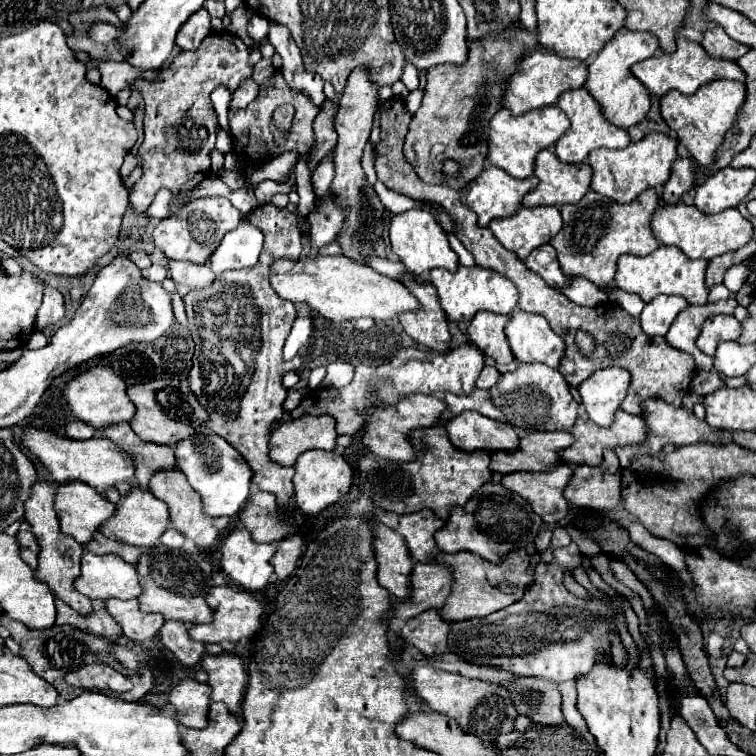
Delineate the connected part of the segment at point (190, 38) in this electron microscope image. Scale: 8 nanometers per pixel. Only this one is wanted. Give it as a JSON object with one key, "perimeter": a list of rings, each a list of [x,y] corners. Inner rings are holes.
{"perimeter":[[[202,7],[196,15],[192,15],[192,19],[188,19],[188,23],[184,23],[184,27],[180,27],[176,45],[184,51],[196,51],[210,31],[210,13]]]}

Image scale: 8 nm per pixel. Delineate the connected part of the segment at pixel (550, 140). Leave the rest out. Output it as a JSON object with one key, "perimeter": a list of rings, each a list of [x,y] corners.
{"perimeter":[[[558,105],[552,107],[542,107],[536,111],[528,111],[524,115],[514,117],[508,109],[500,109],[490,123],[490,153],[488,153],[488,161],[500,169],[504,169],[508,175],[516,177],[516,179],[526,179],[530,175],[534,175],[534,165],[536,165],[536,155],[554,145],[564,131],[568,131],[570,123],[568,117],[564,115],[564,111],[560,111]]]}

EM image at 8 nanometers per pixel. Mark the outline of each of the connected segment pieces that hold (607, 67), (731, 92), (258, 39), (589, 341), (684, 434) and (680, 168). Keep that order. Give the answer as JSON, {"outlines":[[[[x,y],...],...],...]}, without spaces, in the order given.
{"outlines":[[[[622,29],[598,53],[598,57],[594,61],[590,61],[586,89],[602,105],[602,111],[608,117],[610,123],[628,129],[632,125],[638,125],[646,117],[646,113],[650,111],[650,93],[632,75],[630,67],[644,61],[644,59],[648,59],[648,57],[652,57],[652,55],[656,55],[658,49],[660,49],[660,41],[656,41],[656,35],[652,35],[648,31]]],[[[712,81],[712,85],[700,87],[694,95],[682,95],[680,91],[668,91],[660,101],[660,111],[668,127],[672,127],[680,143],[690,151],[692,159],[704,167],[716,163],[716,151],[724,143],[726,133],[736,125],[738,111],[744,105],[746,87],[736,81]]],[[[254,15],[252,19],[250,19],[250,23],[248,23],[248,35],[252,37],[252,41],[254,43],[264,43],[266,41],[266,37],[268,37],[268,27],[270,27],[270,21],[266,19],[266,17],[262,17],[262,15]]],[[[576,331],[576,345],[584,355],[590,355],[596,349],[596,341],[586,331]]],[[[648,399],[648,403],[644,403],[644,419],[646,419],[646,425],[648,425],[648,431],[650,431],[646,443],[636,445],[636,447],[620,447],[620,449],[616,449],[616,455],[618,455],[620,465],[624,469],[630,467],[630,461],[636,455],[644,455],[644,453],[646,455],[656,455],[668,443],[672,443],[676,447],[684,447],[684,445],[692,445],[692,443],[712,443],[712,445],[728,445],[728,443],[734,443],[734,437],[730,433],[712,429],[706,421],[696,419],[696,415],[690,409],[672,407],[672,405],[666,405],[664,401],[652,401],[652,399]]],[[[676,159],[676,163],[672,165],[672,173],[670,179],[664,185],[664,203],[666,205],[676,205],[680,203],[682,195],[688,193],[694,187],[694,167],[690,159]]]]}

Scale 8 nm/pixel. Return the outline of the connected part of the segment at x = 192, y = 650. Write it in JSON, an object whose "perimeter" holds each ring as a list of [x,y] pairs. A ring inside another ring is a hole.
{"perimeter":[[[166,621],[160,629],[160,641],[164,647],[168,647],[176,659],[188,667],[194,667],[204,657],[204,645],[190,639],[186,623],[180,621]]]}

